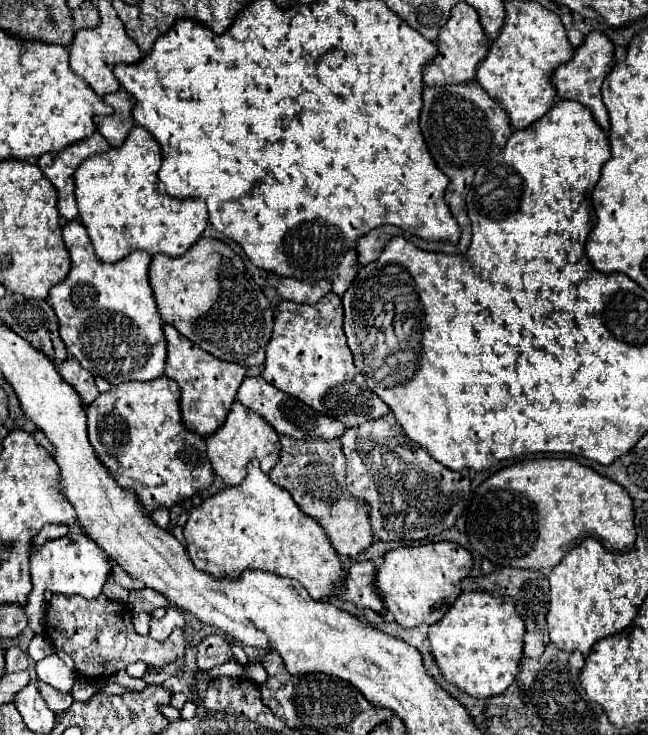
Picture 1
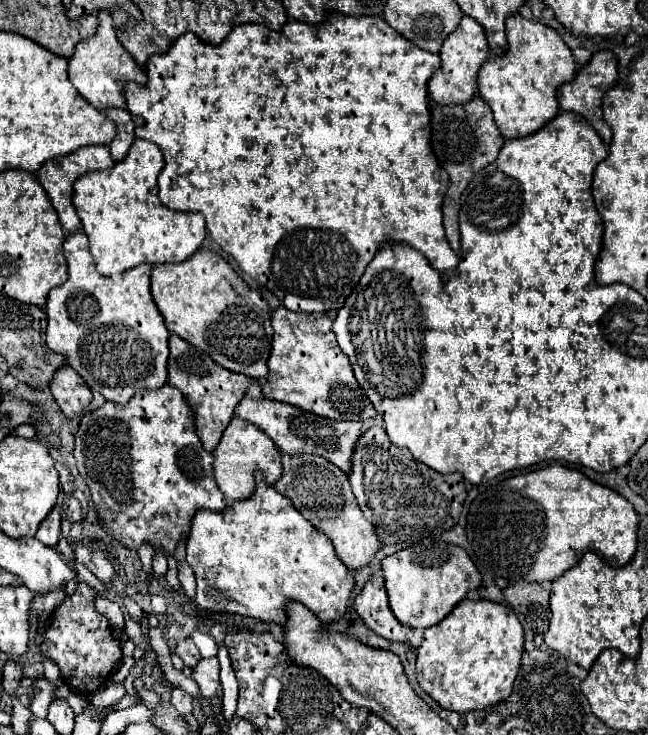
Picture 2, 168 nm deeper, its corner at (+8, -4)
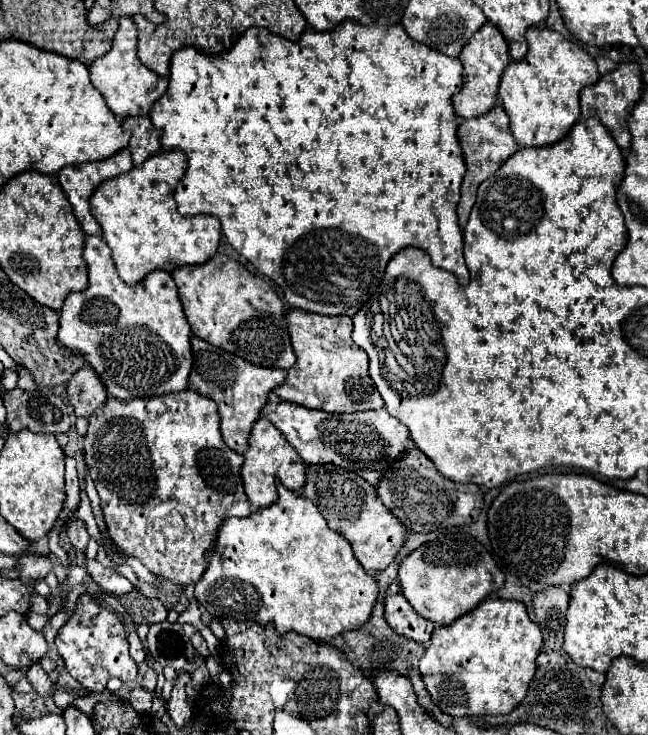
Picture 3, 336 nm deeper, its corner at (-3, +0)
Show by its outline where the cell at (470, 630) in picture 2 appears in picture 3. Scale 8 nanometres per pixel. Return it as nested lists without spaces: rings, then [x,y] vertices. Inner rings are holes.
[[[485,599],[471,613],[459,617],[447,627],[437,627],[431,635],[429,647],[419,661],[419,671],[429,691],[433,703],[447,715],[465,717],[465,715],[507,715],[511,713],[529,691],[529,683],[537,669],[537,655],[541,653],[543,637],[537,623],[527,615],[527,609],[521,601],[505,599]]]

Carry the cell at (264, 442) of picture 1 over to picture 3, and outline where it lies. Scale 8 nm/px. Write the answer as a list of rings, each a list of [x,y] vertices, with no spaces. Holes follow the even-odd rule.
[[[261,417],[253,425],[249,449],[245,453],[245,463],[241,469],[245,493],[251,501],[251,507],[263,509],[263,507],[269,507],[271,503],[275,503],[275,497],[277,497],[275,479],[279,479],[283,483],[283,487],[287,487],[291,491],[301,491],[303,483],[307,481],[305,471],[307,471],[305,463],[303,463],[303,459],[299,459],[297,451],[287,443],[287,439],[283,439],[283,435],[279,435],[279,429],[275,425],[271,425],[265,417]]]

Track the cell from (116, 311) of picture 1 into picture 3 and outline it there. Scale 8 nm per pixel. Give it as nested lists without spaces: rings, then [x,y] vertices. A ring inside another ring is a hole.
[[[87,237],[85,253],[89,267],[89,287],[81,293],[69,293],[61,309],[59,341],[83,355],[95,369],[107,391],[117,399],[135,399],[151,395],[169,395],[187,389],[187,377],[193,367],[191,355],[191,327],[181,307],[177,285],[167,271],[153,271],[139,285],[125,285],[113,265],[111,251],[103,237]]]

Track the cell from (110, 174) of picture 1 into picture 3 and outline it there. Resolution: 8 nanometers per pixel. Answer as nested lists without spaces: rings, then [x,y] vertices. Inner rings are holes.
[[[161,151],[149,157],[143,165],[133,167],[129,173],[119,175],[115,179],[105,181],[91,197],[91,213],[103,229],[103,237],[111,247],[111,255],[119,277],[127,285],[135,285],[145,279],[151,271],[175,271],[183,265],[201,265],[209,261],[219,247],[221,241],[221,223],[215,215],[197,215],[197,217],[183,217],[177,213],[177,205],[173,199],[175,187],[179,185],[181,177],[187,171],[187,157],[181,151]]]

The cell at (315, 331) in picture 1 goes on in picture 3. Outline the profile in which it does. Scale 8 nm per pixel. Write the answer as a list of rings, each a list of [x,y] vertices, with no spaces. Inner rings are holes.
[[[291,309],[287,325],[297,363],[289,369],[283,387],[275,389],[283,401],[327,413],[355,413],[383,407],[383,399],[369,379],[367,353],[351,339],[353,321],[349,317],[327,317]]]

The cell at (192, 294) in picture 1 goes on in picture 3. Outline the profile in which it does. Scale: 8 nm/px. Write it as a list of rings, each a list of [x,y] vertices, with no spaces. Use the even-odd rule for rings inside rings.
[[[217,253],[203,265],[185,265],[175,269],[171,275],[179,287],[193,335],[259,367],[291,369],[295,365],[295,353],[283,315],[283,301],[271,287],[267,287],[267,301],[255,297],[251,291],[255,291],[255,287],[265,287],[265,281],[249,273],[239,261]]]

